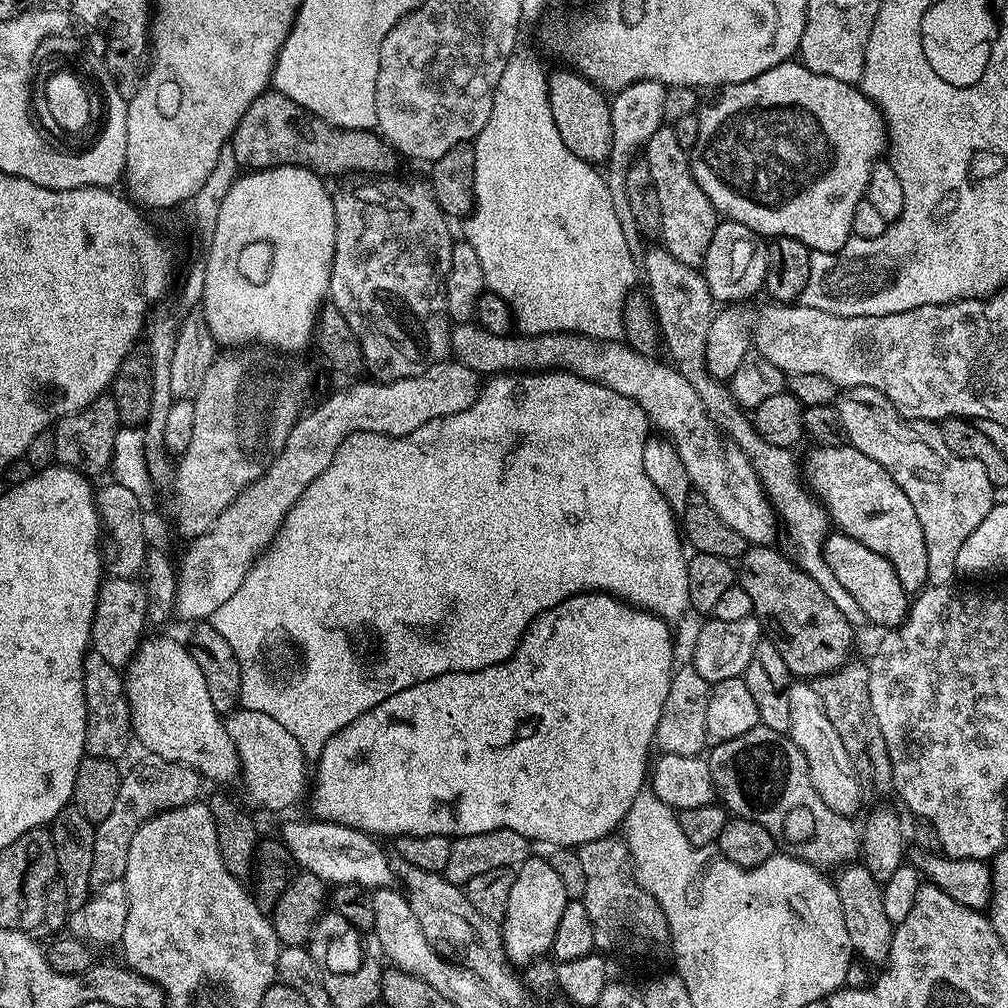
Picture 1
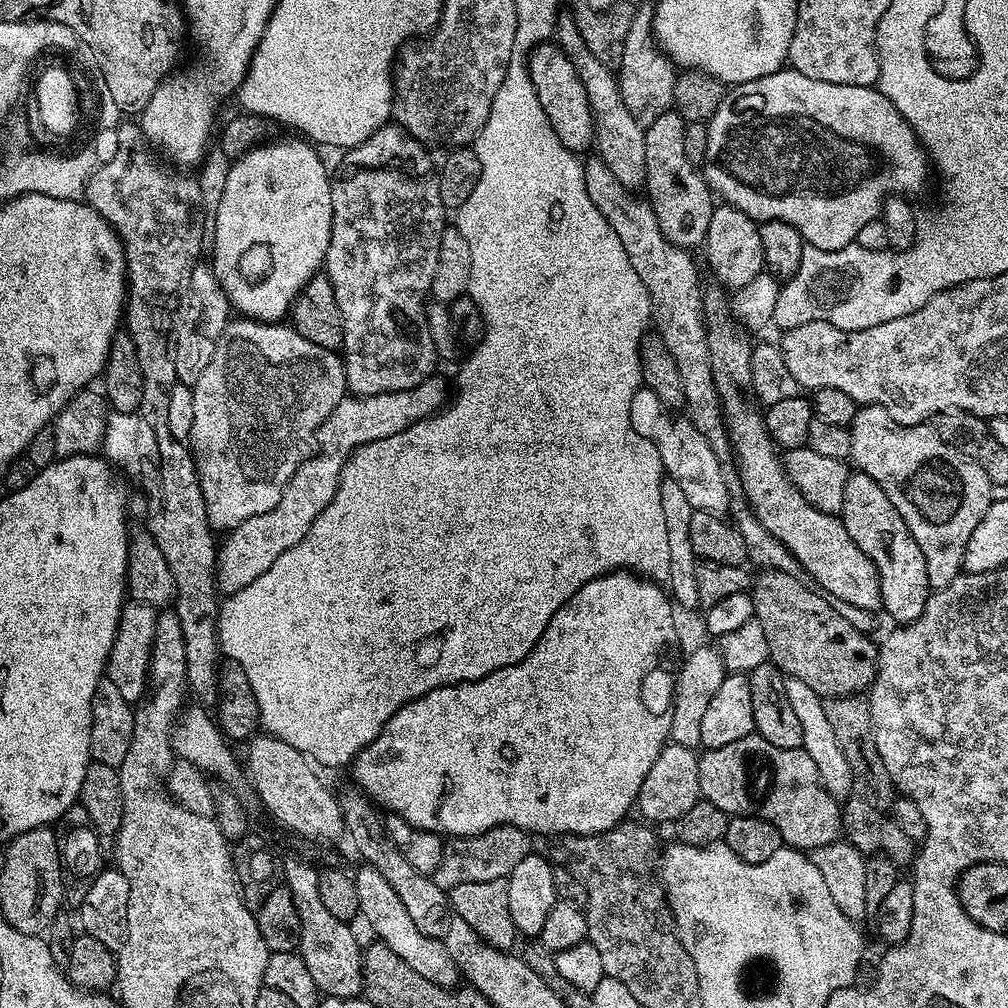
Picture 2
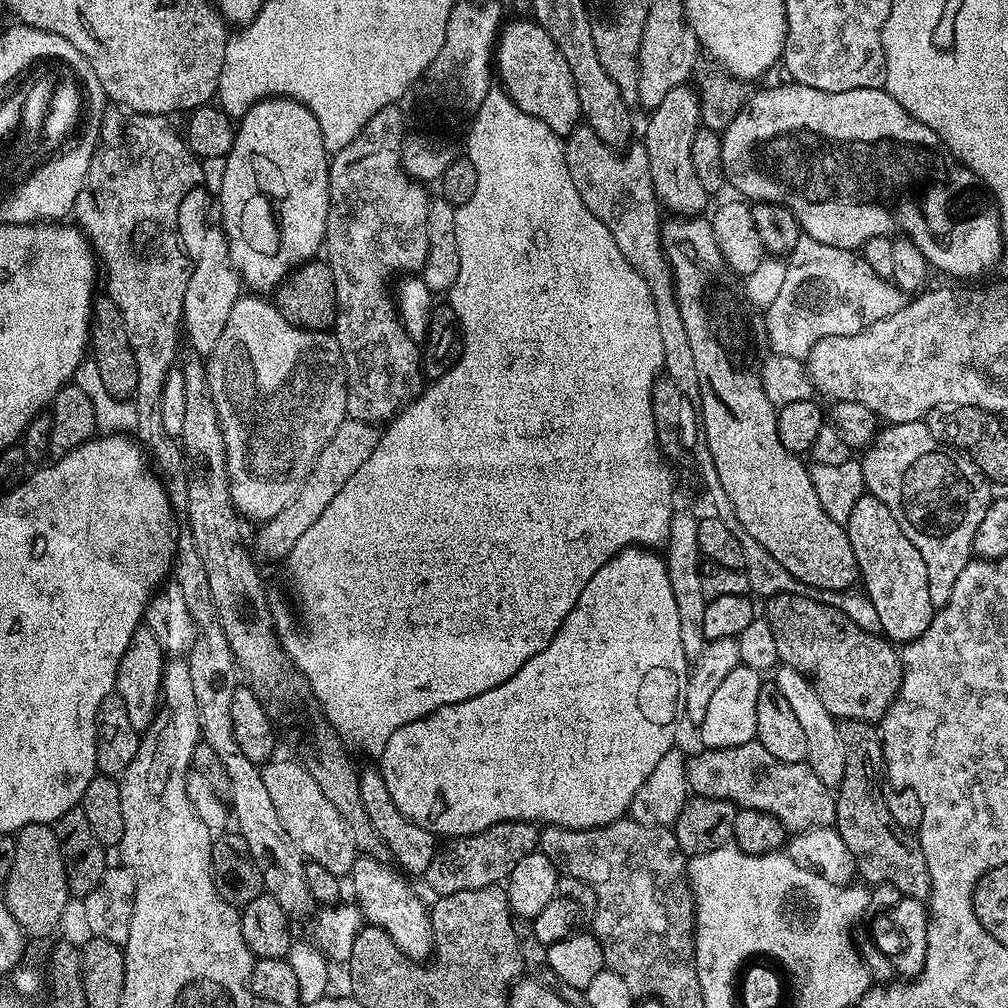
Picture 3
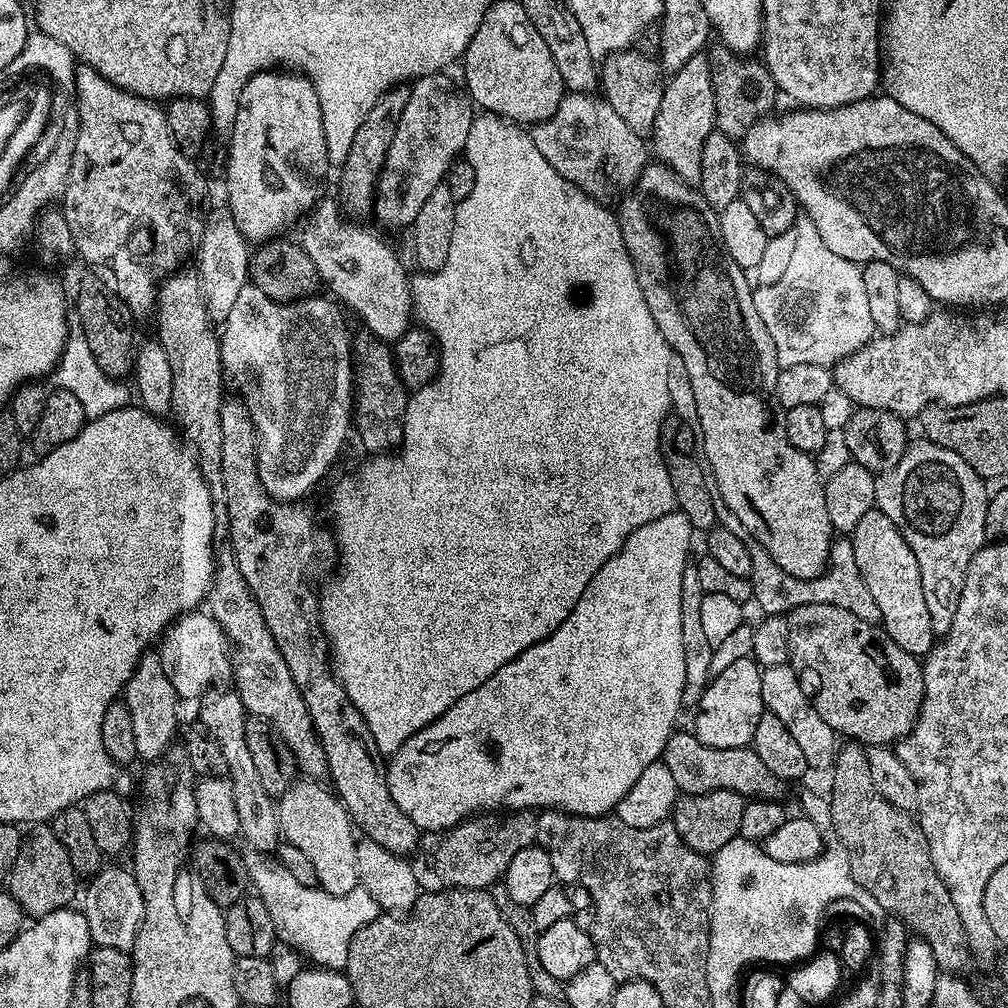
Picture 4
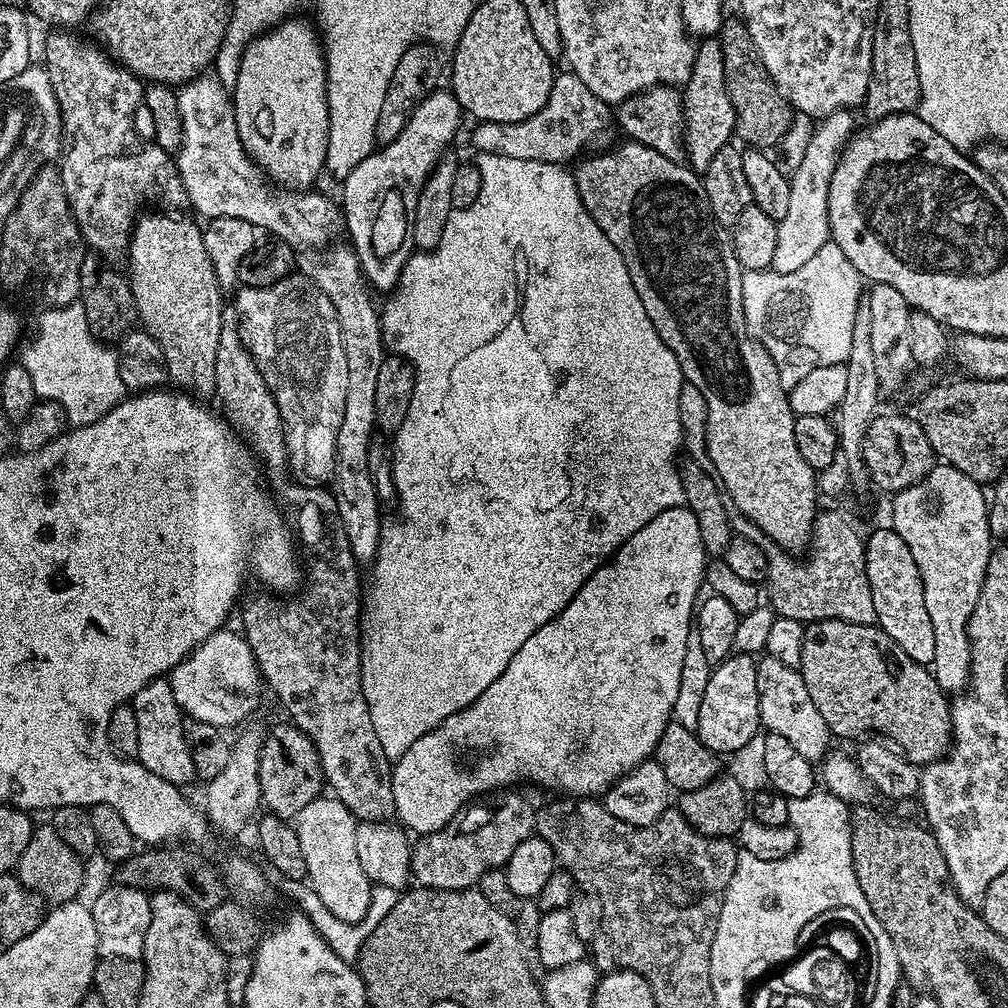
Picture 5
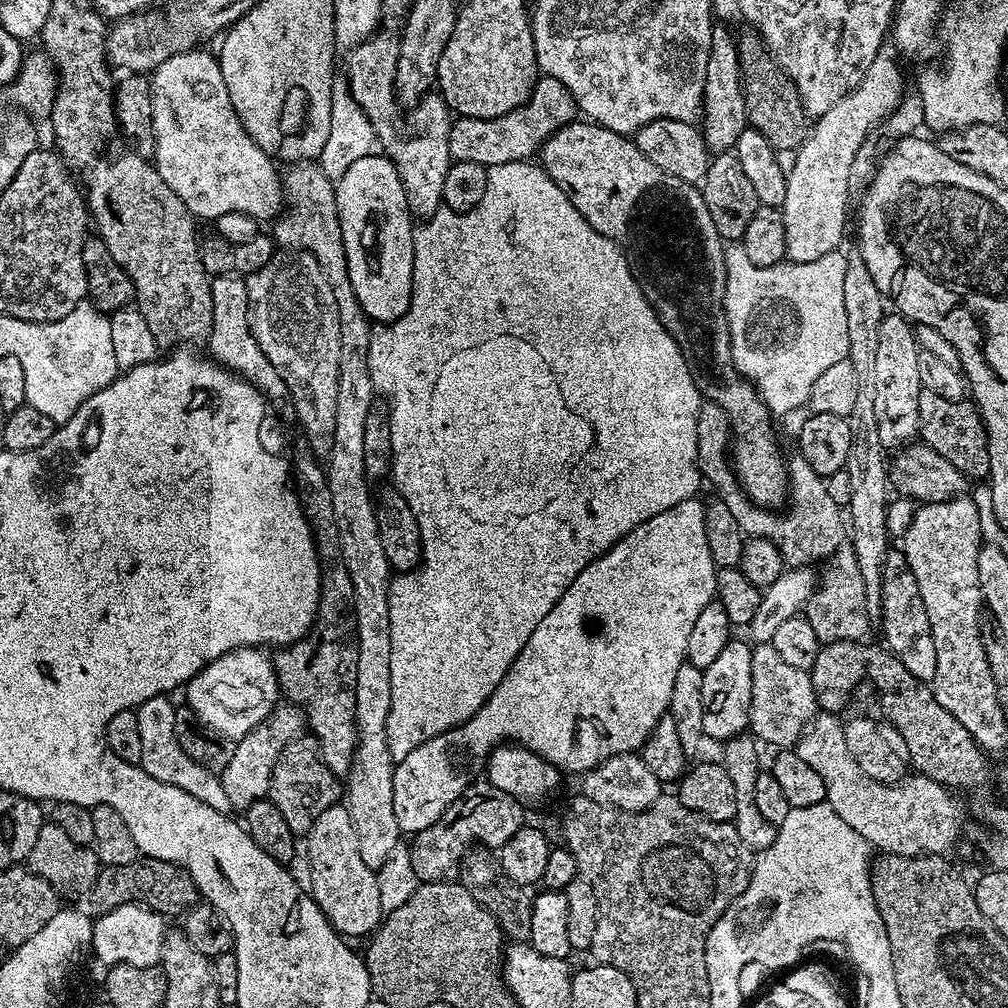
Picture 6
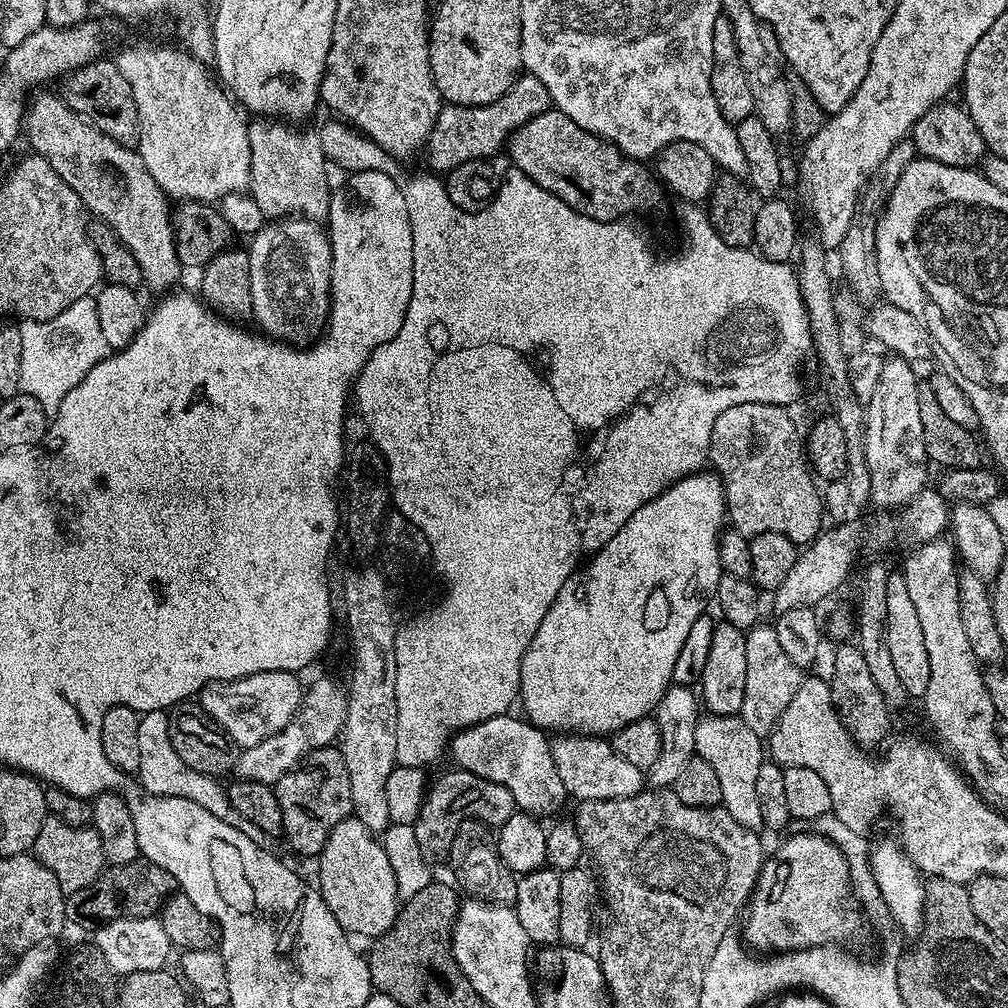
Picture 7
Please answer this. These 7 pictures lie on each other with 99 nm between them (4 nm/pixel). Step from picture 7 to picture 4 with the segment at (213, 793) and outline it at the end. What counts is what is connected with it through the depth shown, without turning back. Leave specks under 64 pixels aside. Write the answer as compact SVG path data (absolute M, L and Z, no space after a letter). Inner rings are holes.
M145 651L134 674L128 679L128 685L123 690L122 702L130 710L137 757L141 761L148 760L147 762L156 762L167 757L168 747L176 736L178 697L174 686L170 686L170 678L166 678L166 670L162 670L162 662L155 651Z

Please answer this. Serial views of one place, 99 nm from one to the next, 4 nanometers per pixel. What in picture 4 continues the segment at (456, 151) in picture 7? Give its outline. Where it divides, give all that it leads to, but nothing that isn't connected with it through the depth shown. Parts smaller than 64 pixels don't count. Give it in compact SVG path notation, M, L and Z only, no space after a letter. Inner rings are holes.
M590 92L565 94L558 110L535 125L530 135L542 158L546 158L562 178L601 202L615 192L627 193L650 163L650 148L645 137L634 134L626 121L618 118L614 106Z

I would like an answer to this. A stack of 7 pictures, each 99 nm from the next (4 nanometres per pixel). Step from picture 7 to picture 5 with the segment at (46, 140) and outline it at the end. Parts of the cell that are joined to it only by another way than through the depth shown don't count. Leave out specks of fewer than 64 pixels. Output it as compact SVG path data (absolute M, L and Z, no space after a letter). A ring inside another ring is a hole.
M168 210L156 211L160 212L152 212L149 216L141 215L133 223L128 237L126 276L136 300L136 315L143 331L149 332L154 342L162 346L162 358L166 362L169 381L181 392L197 398L211 397L216 390L214 362L218 359L218 334L222 334L222 314L226 301L220 297L222 289L214 274L210 254L206 254L201 225L196 225L197 221L191 215L180 216L184 214L173 214Z

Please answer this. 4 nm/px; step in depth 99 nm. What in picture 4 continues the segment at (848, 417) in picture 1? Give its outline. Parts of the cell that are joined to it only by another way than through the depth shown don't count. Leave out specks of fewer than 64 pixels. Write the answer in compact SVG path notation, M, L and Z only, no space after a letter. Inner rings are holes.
M920 438L917 444L916 441L909 443L908 448L898 462L898 466L894 466L890 471L881 472L876 476L876 507L886 514L886 518L890 518L890 522L894 522L894 526L898 526L898 530L902 534L902 538L906 538L910 550L914 550L914 558L918 558L918 574L922 574L922 594L926 598L926 610L930 610L933 633L943 634L948 632L954 622L954 614L958 610L958 602L962 598L962 586L966 582L966 572L970 570L970 560L974 558L974 554L978 554L978 550L984 547L986 543L984 531L986 530L988 501L989 498L984 489L982 477L963 458L958 454L954 454L954 450L943 448L940 444L936 444L927 438Z

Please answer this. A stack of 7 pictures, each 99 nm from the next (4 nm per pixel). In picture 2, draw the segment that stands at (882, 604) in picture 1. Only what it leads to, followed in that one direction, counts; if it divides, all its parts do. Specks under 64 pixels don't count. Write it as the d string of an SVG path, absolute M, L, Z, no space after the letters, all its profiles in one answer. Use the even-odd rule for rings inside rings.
M715 287L704 292L710 366L720 395L720 407L724 410L730 448L736 451L736 468L740 471L740 488L748 499L747 507L833 601L861 608L864 612L879 613L882 608L880 575L874 562L858 550L839 515L831 516L818 510L800 493L800 487L789 478L784 468L777 445L772 443L768 427L764 424L764 412L749 399L752 387L750 358L754 344L747 340L749 337L741 331L732 315L729 293L723 287Z

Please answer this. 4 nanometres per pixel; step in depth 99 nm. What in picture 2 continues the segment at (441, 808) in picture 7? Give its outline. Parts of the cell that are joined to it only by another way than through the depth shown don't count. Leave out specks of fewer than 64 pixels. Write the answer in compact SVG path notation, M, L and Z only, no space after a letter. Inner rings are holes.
M499 824L482 834L449 839L444 846L442 863L434 870L432 880L438 887L450 890L466 882L494 882L494 878L506 878L522 858L533 855L532 840L529 832L509 824Z

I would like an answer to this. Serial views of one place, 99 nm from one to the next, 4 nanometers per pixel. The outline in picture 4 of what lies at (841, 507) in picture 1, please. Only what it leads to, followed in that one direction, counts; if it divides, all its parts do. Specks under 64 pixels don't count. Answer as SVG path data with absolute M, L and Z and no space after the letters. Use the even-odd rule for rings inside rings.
M877 507L871 508L858 526L850 529L850 539L854 546L854 562L858 562L862 582L866 582L866 590L870 590L874 598L878 620L885 634L894 638L906 654L917 658L927 656L934 647L934 633L930 610L926 610L926 598L922 594L922 574L918 574L918 558L914 558L914 550L910 550L898 526L894 526L894 522L890 522L890 518L886 518L886 514Z

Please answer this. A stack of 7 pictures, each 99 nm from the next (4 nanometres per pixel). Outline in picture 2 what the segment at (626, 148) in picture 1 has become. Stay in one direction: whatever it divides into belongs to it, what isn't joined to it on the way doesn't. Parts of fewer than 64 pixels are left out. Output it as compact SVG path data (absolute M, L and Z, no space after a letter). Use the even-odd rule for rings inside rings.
M641 7L634 22L630 26L630 34L626 34L622 54L618 61L618 79L622 102L626 102L626 110L634 114L641 126L646 126L658 118L658 114L669 111L674 104L674 84L678 75L677 65L673 64L660 50L655 36L652 34L653 9Z

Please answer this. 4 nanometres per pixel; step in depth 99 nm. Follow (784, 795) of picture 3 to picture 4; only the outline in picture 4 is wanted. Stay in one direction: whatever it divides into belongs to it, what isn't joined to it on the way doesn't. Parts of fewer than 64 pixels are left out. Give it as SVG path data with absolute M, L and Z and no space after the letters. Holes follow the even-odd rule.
M677 730L666 742L662 759L666 766L670 766L677 789L686 796L706 794L710 790L734 790L745 798L780 800L783 797L785 785L780 777L766 770L762 758L758 758L751 746L718 750L698 742L691 731Z

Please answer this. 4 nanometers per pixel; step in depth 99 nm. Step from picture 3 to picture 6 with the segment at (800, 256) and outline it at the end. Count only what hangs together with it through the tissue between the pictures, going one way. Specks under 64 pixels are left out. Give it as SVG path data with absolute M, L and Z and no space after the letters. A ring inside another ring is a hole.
M732 246L726 252L728 278L724 285L724 316L728 320L728 333L733 353L738 354L738 364L745 380L754 381L769 413L777 417L796 412L807 405L814 390L814 382L834 362L848 358L848 335L846 334L846 305L842 285L846 279L848 256L837 250L814 258L814 262L794 264L785 262L774 266L754 266L746 258L743 247Z

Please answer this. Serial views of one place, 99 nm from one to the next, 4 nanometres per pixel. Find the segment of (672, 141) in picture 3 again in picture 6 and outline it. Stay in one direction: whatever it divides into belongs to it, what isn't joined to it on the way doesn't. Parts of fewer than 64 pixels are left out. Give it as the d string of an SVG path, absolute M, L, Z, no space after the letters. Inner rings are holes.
M713 23L710 42L710 62L706 62L706 86L704 87L704 107L702 109L702 131L704 141L713 153L719 154L735 149L738 134L749 128L746 98L743 94L743 78L740 75L737 37L727 32L725 25Z

